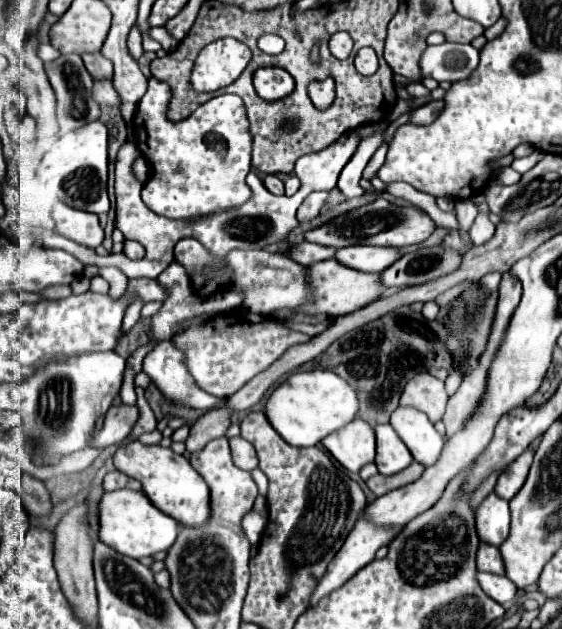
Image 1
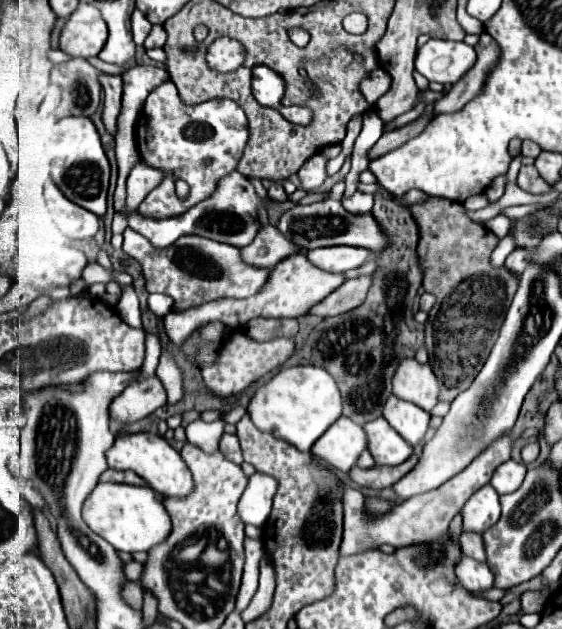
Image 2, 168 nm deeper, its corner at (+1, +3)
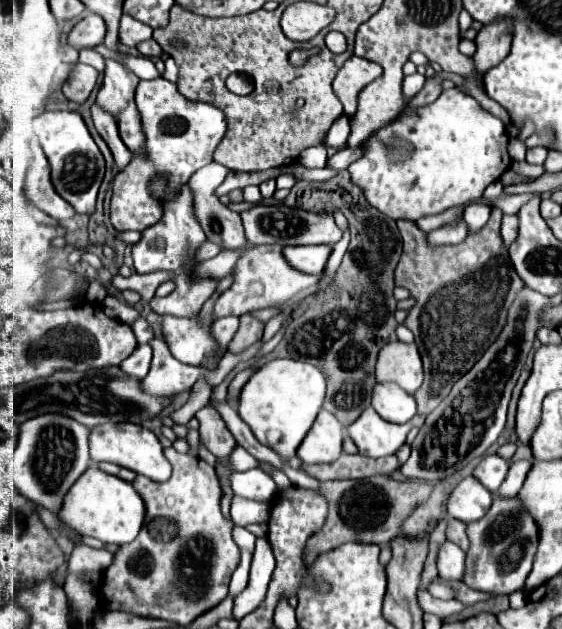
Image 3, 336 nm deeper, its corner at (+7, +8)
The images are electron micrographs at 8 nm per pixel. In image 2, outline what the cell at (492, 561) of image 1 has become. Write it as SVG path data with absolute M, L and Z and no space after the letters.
M460 534L460 546L462 546L462 552L478 562L486 562L486 548L484 548L484 542L482 542L482 536L480 534Z

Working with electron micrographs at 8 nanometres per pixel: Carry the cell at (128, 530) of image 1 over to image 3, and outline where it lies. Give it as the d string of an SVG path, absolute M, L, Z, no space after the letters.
M90 465L86 473L76 479L76 485L72 485L72 489L66 493L64 509L60 509L60 519L66 525L72 525L72 529L76 529L80 535L96 537L102 543L124 545L136 539L144 521L144 513L144 501L134 491L132 483L116 475L108 475L96 465Z

